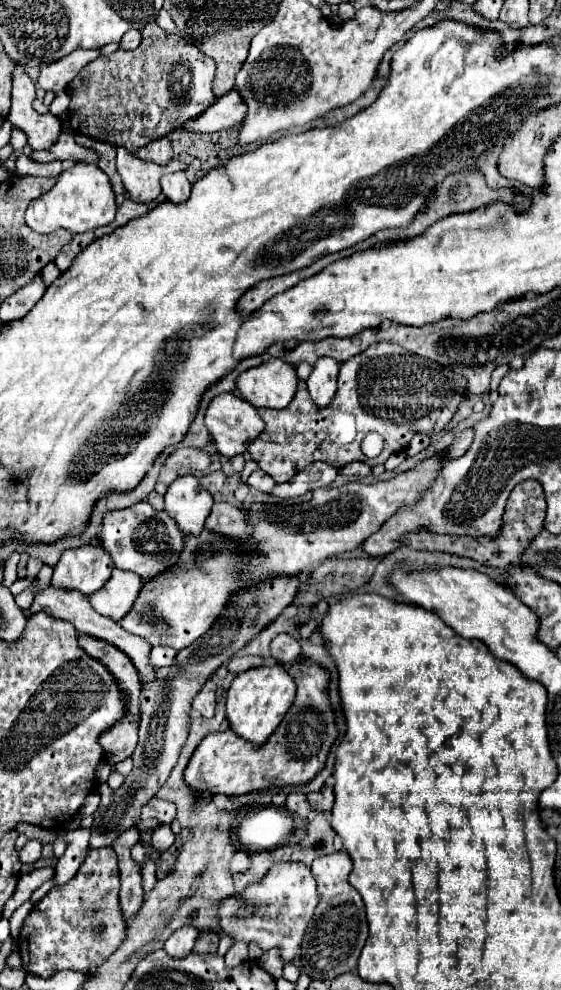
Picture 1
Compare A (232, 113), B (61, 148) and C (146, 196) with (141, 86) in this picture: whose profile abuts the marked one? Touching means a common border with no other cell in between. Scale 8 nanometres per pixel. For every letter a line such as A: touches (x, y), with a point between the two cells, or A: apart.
A: touches (198, 115)
B: touches (70, 126)
C: touches (126, 148)

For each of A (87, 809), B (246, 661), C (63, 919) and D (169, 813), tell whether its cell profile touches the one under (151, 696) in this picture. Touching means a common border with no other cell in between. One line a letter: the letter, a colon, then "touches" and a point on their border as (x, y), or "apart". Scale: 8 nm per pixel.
A: touches (99, 801)
B: touches (230, 660)
C: touches (100, 847)
D: touches (143, 806)

